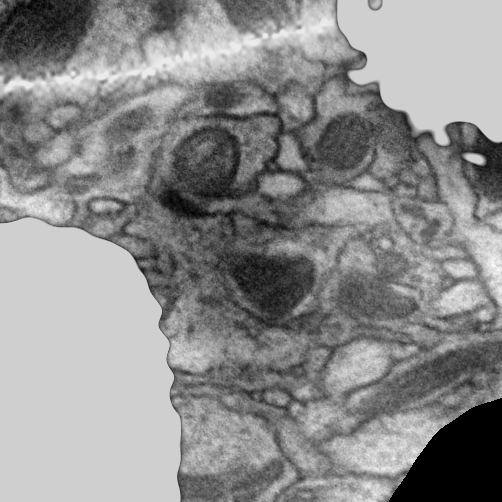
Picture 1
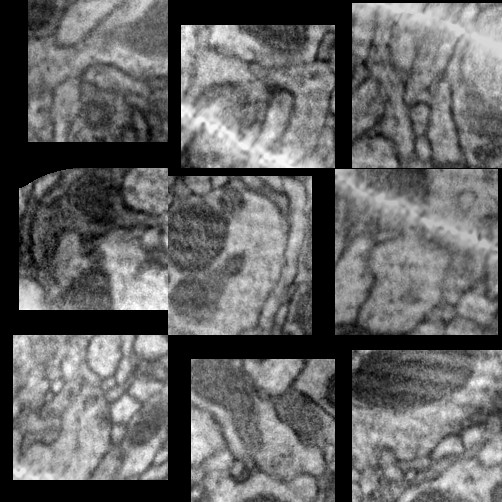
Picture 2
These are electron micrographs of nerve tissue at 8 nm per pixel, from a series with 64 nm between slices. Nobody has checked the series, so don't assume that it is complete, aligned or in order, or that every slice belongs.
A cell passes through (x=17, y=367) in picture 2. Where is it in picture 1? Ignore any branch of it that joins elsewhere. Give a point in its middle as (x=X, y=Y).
(x=103, y=229)

